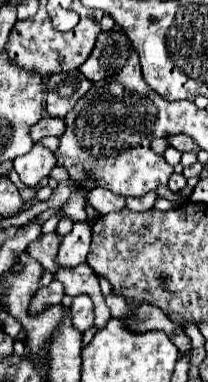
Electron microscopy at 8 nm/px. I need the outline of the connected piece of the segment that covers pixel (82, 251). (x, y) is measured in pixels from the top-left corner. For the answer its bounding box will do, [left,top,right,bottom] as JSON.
[58,222,92,268]

